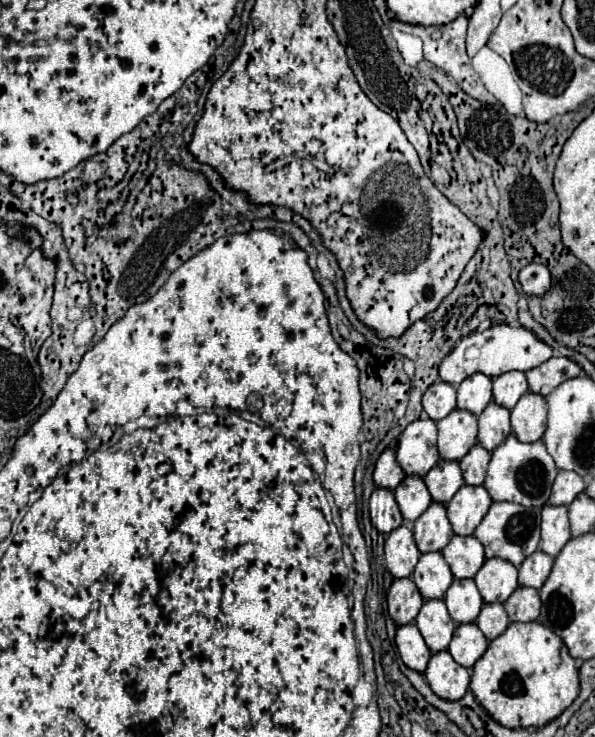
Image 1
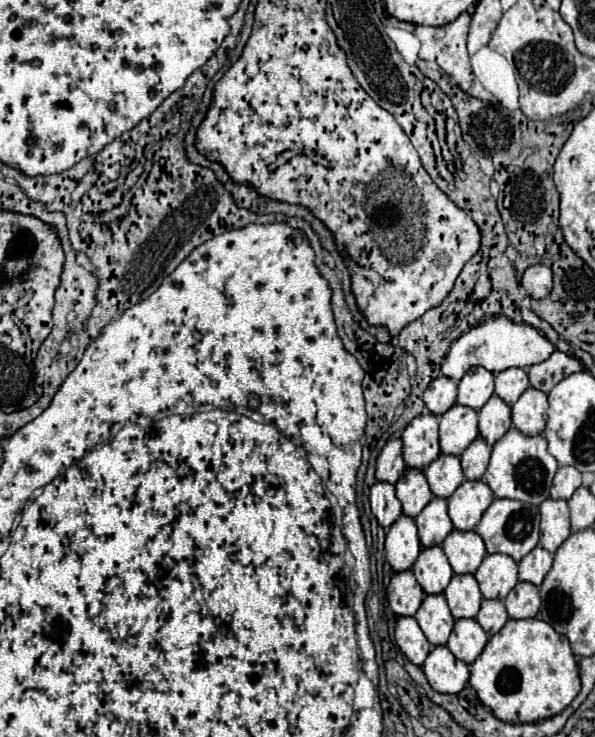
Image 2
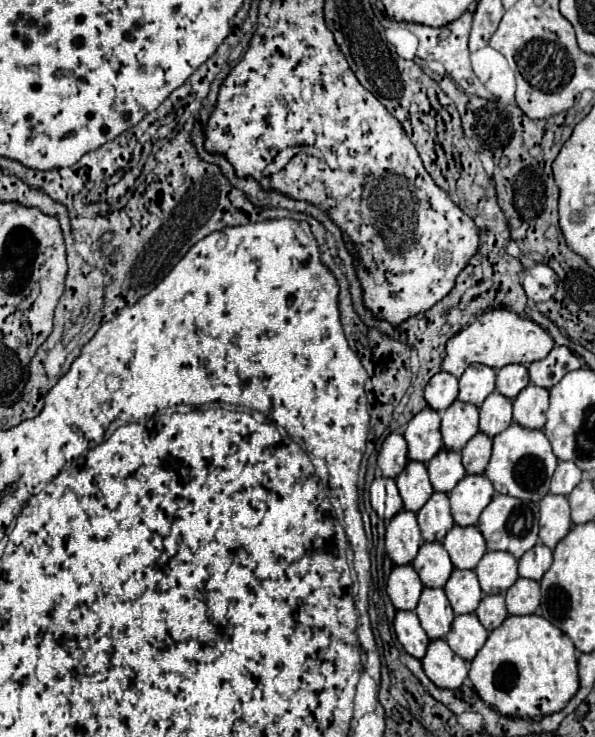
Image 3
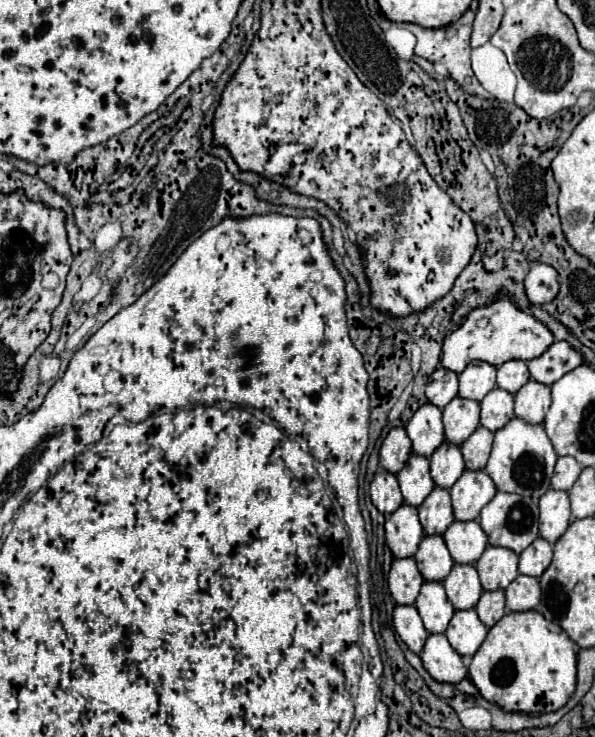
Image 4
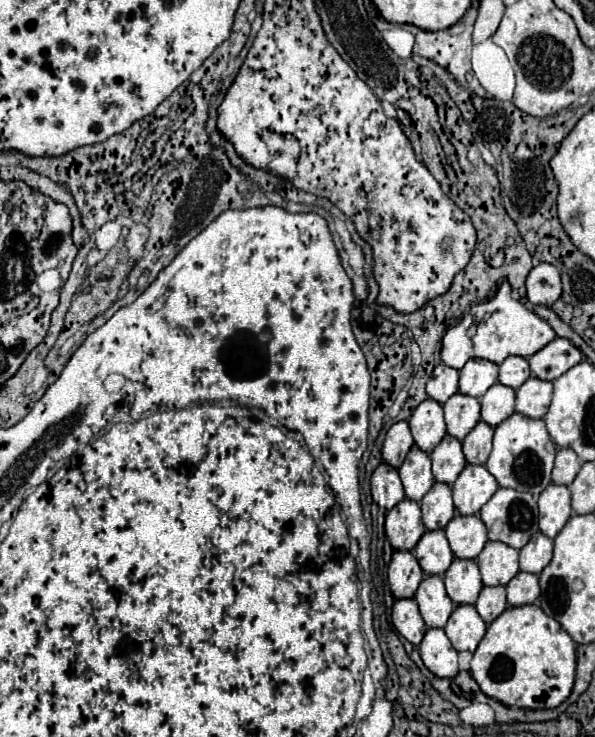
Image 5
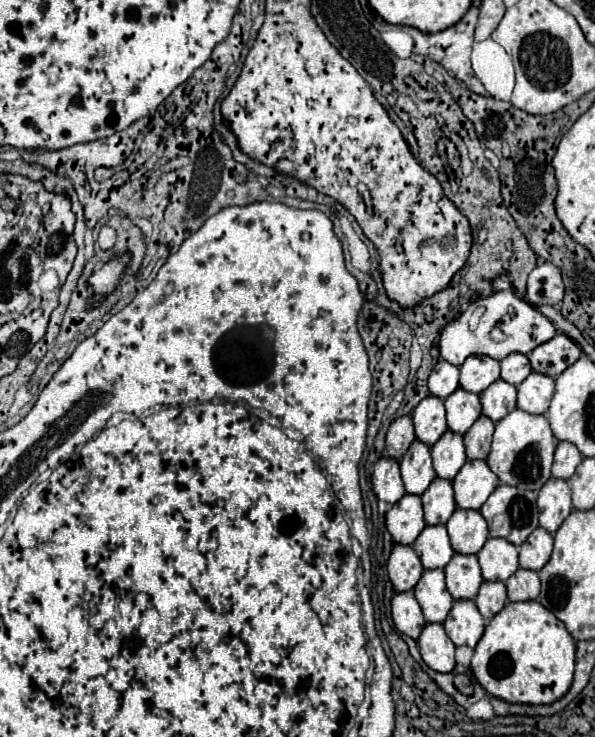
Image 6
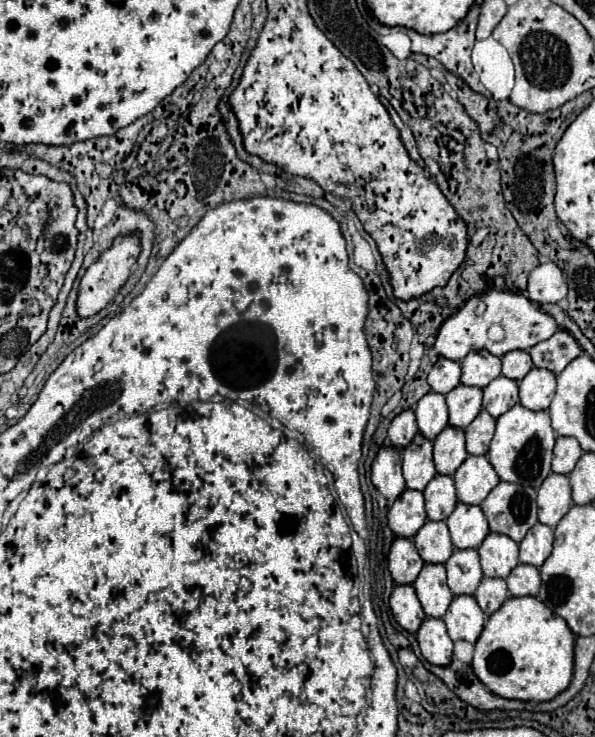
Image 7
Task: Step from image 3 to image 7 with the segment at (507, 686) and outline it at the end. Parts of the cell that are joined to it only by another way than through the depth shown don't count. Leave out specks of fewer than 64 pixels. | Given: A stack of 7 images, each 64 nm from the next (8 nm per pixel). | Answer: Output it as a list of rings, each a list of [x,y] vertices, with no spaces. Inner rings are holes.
[[[510,596],[486,622],[474,650],[472,668],[480,682],[502,698],[552,700],[568,688],[574,672],[574,634],[536,596]]]

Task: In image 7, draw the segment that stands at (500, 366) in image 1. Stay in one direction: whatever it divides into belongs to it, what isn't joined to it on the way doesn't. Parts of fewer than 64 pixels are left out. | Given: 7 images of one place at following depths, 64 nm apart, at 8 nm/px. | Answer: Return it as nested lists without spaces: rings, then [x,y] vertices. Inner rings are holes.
[[[490,290],[472,296],[456,314],[452,314],[440,326],[434,350],[440,356],[456,362],[460,362],[470,350],[488,350],[494,356],[504,356],[512,350],[528,350],[534,344],[548,340],[556,330],[556,320],[540,306],[534,306],[534,302],[530,302],[524,294],[510,290]]]

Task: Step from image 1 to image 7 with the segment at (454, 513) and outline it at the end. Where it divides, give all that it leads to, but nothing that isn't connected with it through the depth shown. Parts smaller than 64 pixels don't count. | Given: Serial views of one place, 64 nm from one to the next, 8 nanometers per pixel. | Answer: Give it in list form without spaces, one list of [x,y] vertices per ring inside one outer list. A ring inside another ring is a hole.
[[[482,454],[468,456],[454,472],[454,482],[460,502],[482,504],[484,498],[490,494],[490,490],[500,482],[500,478],[492,468],[492,464],[488,462],[488,458]]]

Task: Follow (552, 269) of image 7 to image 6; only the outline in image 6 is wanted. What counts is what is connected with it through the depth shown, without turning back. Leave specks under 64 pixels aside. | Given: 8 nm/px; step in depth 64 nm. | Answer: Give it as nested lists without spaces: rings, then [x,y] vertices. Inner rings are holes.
[[[538,262],[528,276],[526,298],[530,304],[558,304],[564,298],[560,270],[552,262]]]

